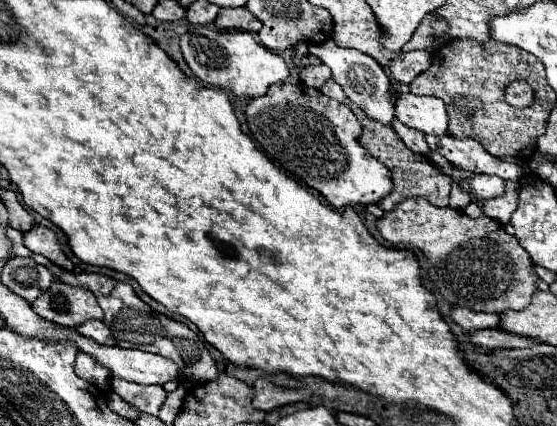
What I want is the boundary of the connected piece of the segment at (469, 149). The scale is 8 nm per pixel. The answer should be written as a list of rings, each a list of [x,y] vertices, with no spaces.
[[[444,134],[444,136],[426,136],[426,142],[432,152],[440,152],[450,164],[462,166],[464,170],[476,174],[500,176],[502,180],[520,180],[524,176],[522,166],[494,158],[478,144],[478,140],[470,138],[460,140],[454,138],[452,134]]]

